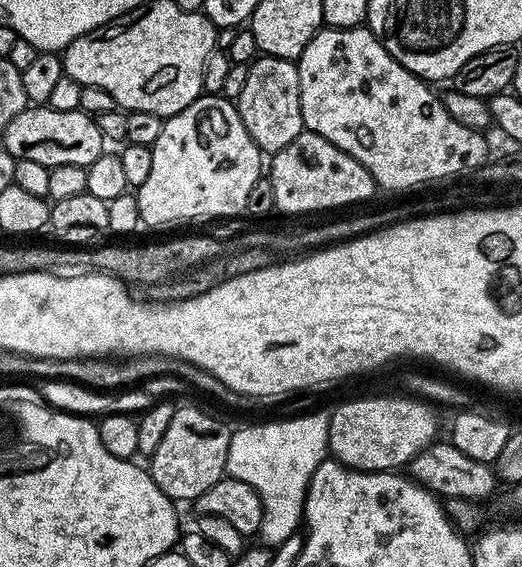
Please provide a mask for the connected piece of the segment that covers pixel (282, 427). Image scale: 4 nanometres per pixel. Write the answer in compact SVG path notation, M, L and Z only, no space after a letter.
M300 415L297 419L280 419L277 423L256 423L253 427L244 427L241 431L238 429L232 431L232 440L230 441L230 449L228 450L228 466L227 474L231 478L238 481L246 481L246 485L250 485L258 493L258 497L262 497L262 505L264 513L262 515L262 525L260 526L260 534L258 536L261 544L267 545L269 548L275 549L280 546L282 541L286 541L286 537L297 534L301 530L300 518L304 515L304 498L308 495L308 486L312 483L312 478L317 478L318 472L321 470L322 464L325 462L328 450L328 421L329 416L325 415Z

